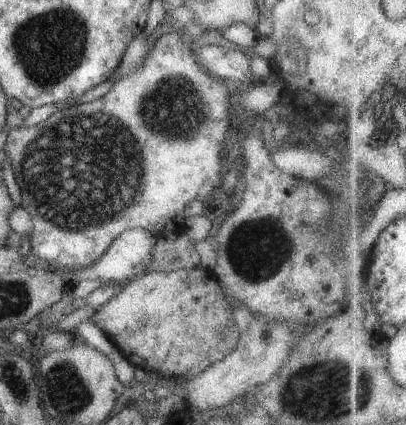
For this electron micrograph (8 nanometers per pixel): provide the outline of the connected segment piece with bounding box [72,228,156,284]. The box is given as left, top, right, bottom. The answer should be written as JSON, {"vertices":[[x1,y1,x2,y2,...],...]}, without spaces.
{"vertices":[[129,229,122,232,106,250,102,258,86,268,72,272,75,284,83,280,100,278,104,281,126,282,148,268,152,262,152,250,156,236,145,229]]}

